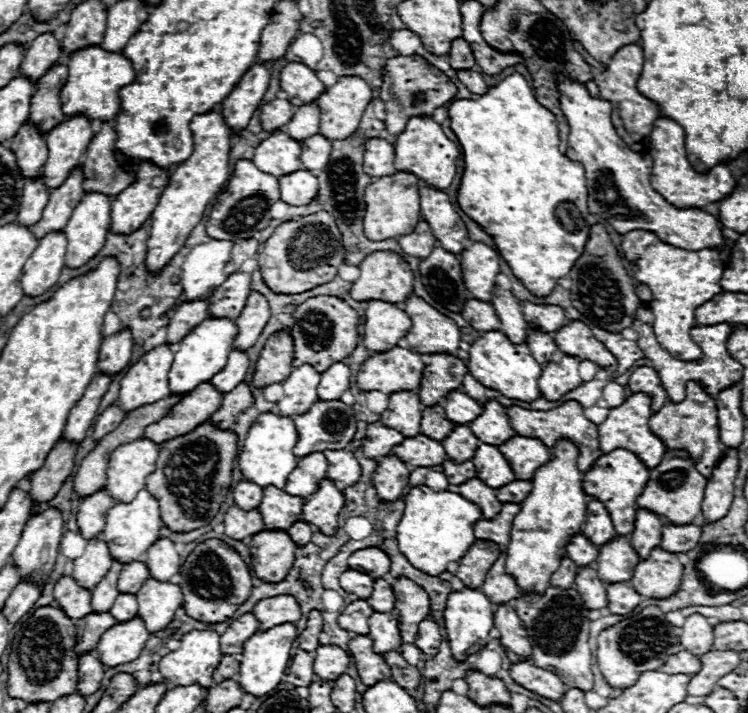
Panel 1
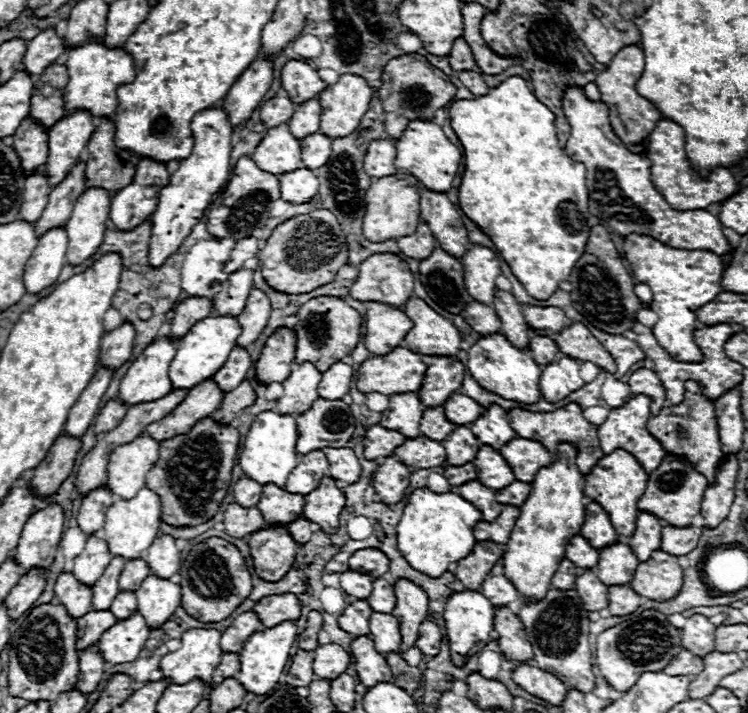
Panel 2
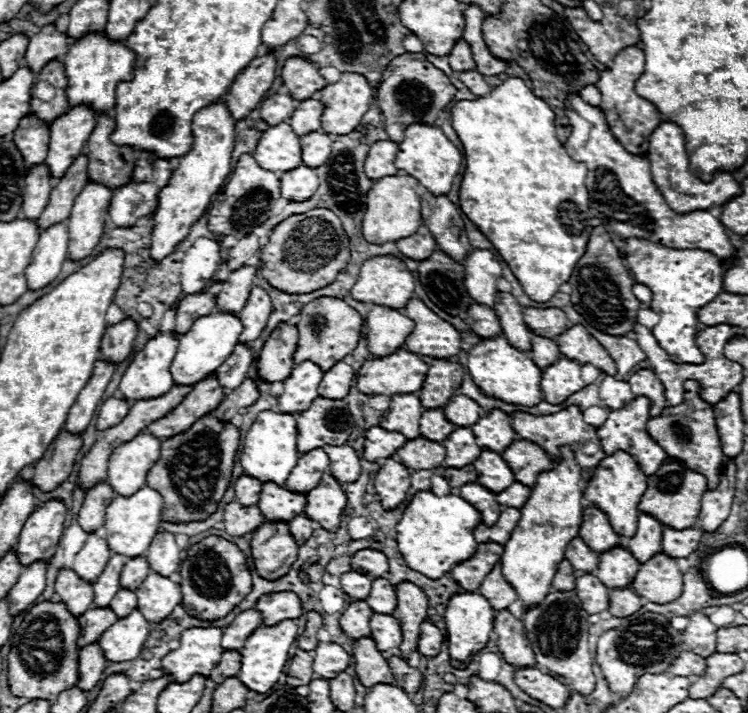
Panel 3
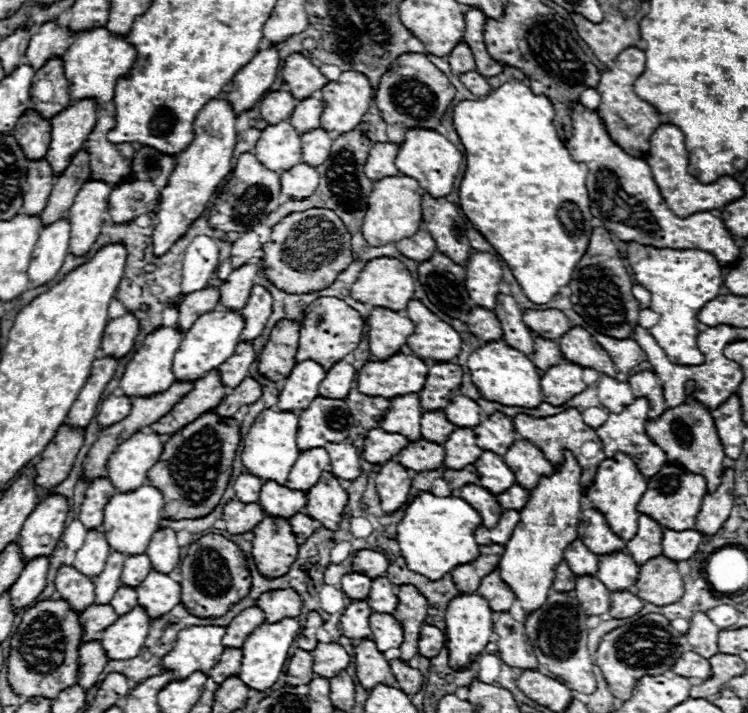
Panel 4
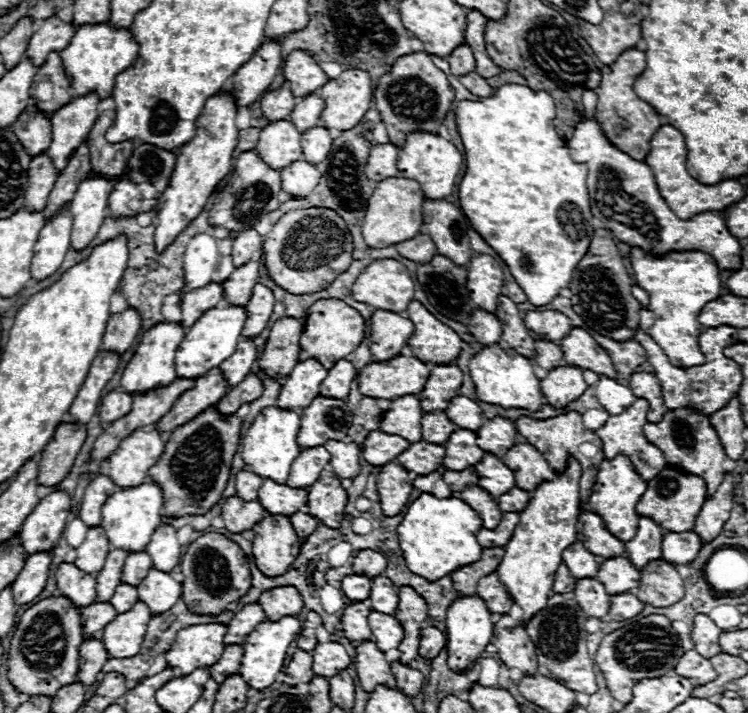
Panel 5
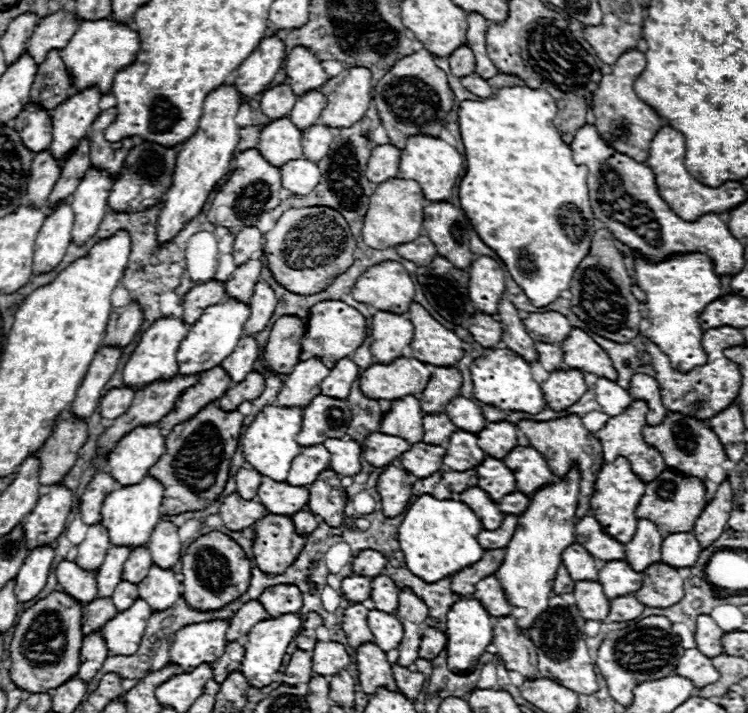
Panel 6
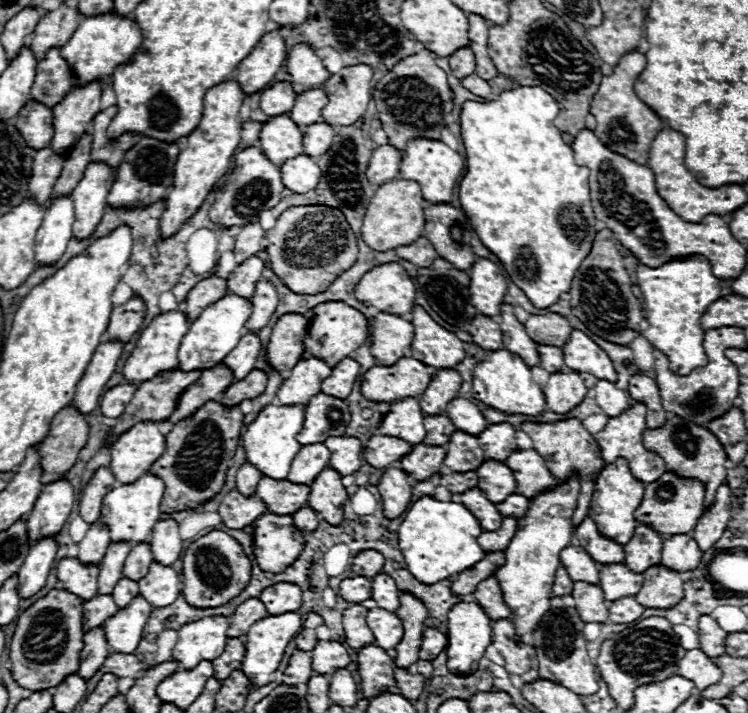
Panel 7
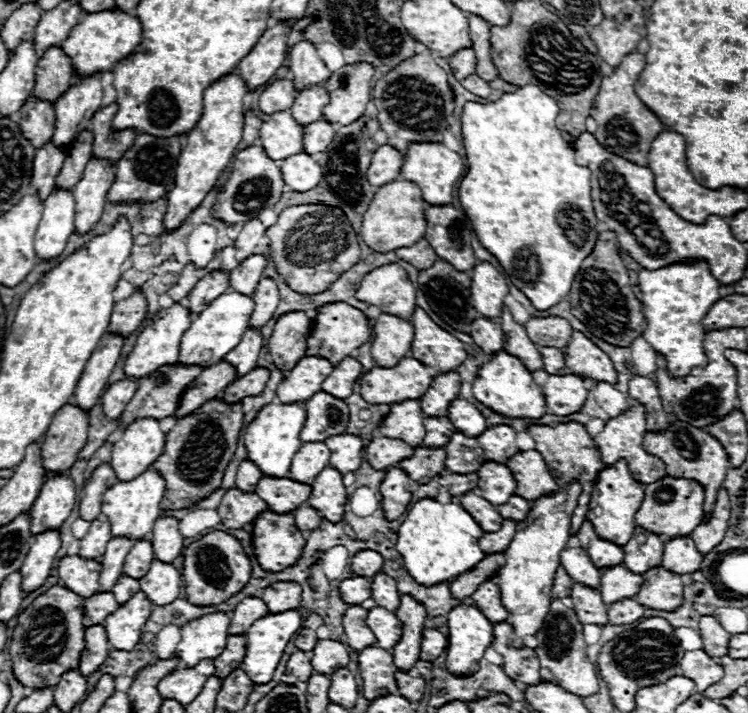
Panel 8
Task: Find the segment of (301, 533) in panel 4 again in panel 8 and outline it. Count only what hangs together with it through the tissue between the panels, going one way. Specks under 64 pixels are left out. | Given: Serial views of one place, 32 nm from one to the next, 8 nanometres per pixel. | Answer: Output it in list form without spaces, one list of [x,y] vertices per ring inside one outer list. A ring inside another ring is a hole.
[[[302,506],[302,508],[298,508],[298,512],[294,512],[296,528],[302,530],[302,532],[310,532],[310,530],[318,528],[320,520],[322,520],[320,514],[314,508],[310,508],[310,506]]]

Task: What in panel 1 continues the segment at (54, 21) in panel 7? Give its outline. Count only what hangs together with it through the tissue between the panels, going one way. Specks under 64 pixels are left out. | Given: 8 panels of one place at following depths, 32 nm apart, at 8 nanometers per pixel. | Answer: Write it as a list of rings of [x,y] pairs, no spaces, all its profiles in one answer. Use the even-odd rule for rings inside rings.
[[[40,34],[34,42],[30,42],[22,64],[20,64],[20,76],[30,76],[30,82],[36,84],[36,80],[46,74],[60,58],[62,50],[58,46],[58,40],[54,34]]]

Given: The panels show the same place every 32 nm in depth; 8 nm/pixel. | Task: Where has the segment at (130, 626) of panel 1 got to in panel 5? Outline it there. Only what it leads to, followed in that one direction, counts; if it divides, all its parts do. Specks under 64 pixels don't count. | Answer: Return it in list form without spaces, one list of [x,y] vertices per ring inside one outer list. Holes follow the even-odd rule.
[[[136,602],[124,614],[118,614],[114,622],[110,622],[102,632],[102,644],[106,644],[106,652],[110,658],[130,658],[140,652],[148,630],[150,612],[146,604]]]

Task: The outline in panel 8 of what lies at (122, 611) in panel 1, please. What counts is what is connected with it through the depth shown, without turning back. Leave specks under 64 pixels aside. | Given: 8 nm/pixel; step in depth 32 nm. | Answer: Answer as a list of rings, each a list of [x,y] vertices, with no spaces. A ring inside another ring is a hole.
[[[120,576],[118,582],[114,584],[114,598],[118,600],[118,604],[126,604],[126,600],[130,600],[130,596],[134,596],[134,592],[138,592],[138,580],[128,578],[128,576]]]

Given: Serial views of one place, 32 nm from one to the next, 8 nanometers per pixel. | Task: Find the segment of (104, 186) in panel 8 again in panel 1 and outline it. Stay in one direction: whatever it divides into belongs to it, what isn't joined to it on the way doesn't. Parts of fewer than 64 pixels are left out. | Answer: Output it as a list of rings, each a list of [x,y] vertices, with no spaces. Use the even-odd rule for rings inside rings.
[[[84,194],[74,208],[64,234],[68,240],[66,266],[80,268],[92,260],[106,244],[110,224],[110,198],[104,194]]]

